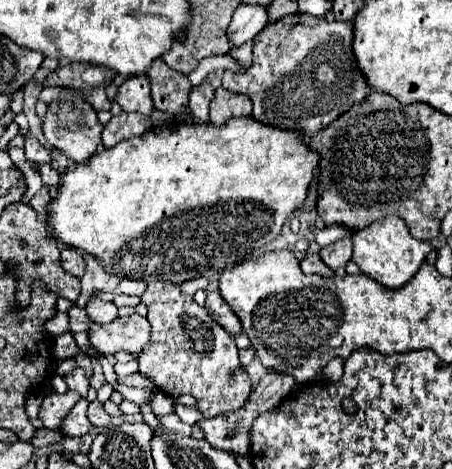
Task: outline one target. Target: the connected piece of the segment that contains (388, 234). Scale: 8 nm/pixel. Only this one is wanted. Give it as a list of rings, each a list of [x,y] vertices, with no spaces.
[[[386,216],[374,224],[370,224],[364,230],[358,230],[352,234],[354,242],[354,254],[352,260],[360,266],[362,274],[376,280],[380,286],[396,290],[402,288],[420,268],[420,264],[426,260],[426,254],[432,250],[430,242],[416,240],[408,234],[408,228],[404,220],[398,216]]]

